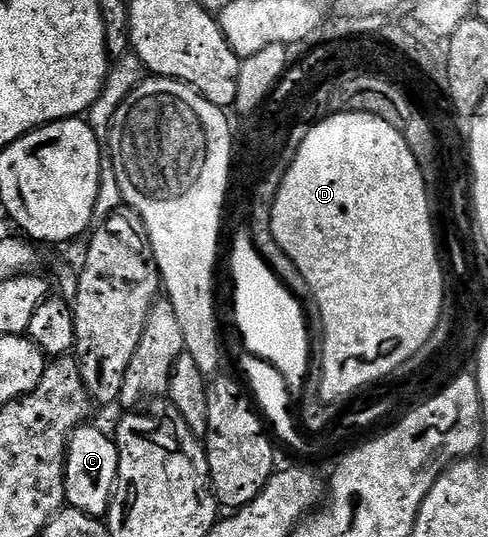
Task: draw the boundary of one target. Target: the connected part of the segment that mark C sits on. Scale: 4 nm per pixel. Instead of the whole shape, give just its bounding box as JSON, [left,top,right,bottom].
[65,424,119,519]

